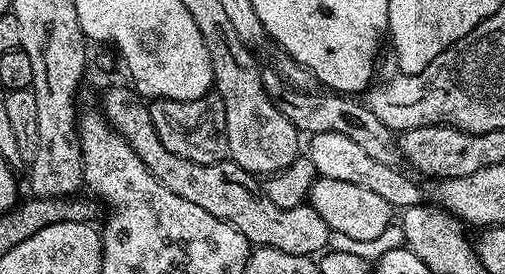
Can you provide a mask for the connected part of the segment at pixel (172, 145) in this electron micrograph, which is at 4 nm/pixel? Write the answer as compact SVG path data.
M216 93L191 101L153 99L148 104L148 109L151 113L151 125L155 125L155 133L159 133L159 141L163 141L163 145L171 153L179 157L187 157L187 161L196 163L219 163L228 156L225 106Z

